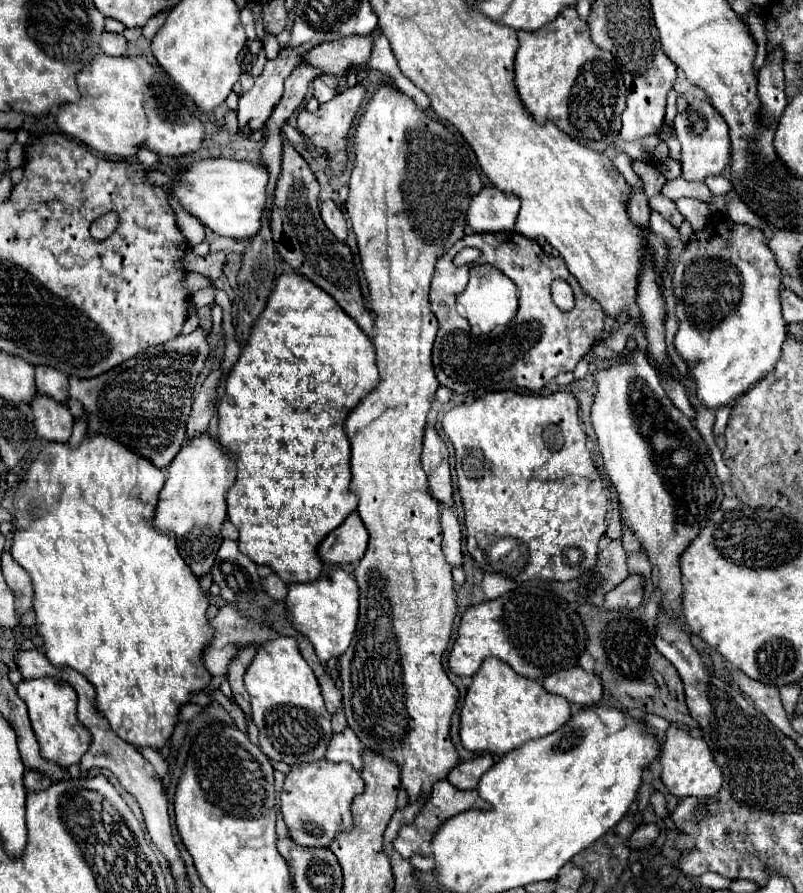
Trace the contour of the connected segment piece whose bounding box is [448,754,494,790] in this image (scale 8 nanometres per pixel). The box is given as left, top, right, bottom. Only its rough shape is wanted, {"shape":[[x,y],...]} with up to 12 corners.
{"shape":[[490,754],[460,762],[448,782],[458,790],[472,790],[494,764]]}

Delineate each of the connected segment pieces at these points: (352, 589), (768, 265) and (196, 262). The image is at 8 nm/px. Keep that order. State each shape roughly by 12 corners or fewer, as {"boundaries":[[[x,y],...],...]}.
{"boundaries":[[[342,568],[290,586],[286,608],[322,664],[342,656],[360,590]],[[710,216],[674,270],[674,344],[708,408],[786,338],[760,228]],[[188,249],[182,264],[187,271],[216,280],[226,262],[224,252],[197,256]]]}

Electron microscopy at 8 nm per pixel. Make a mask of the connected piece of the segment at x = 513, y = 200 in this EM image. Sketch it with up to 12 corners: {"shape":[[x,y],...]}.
{"shape":[[482,188],[470,202],[476,232],[514,230],[520,198]]}

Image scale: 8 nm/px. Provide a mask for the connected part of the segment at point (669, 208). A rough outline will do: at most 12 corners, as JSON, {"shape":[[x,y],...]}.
{"shape":[[662,194],[650,198],[650,206],[658,210],[674,228],[680,228],[684,216],[676,202]]}

